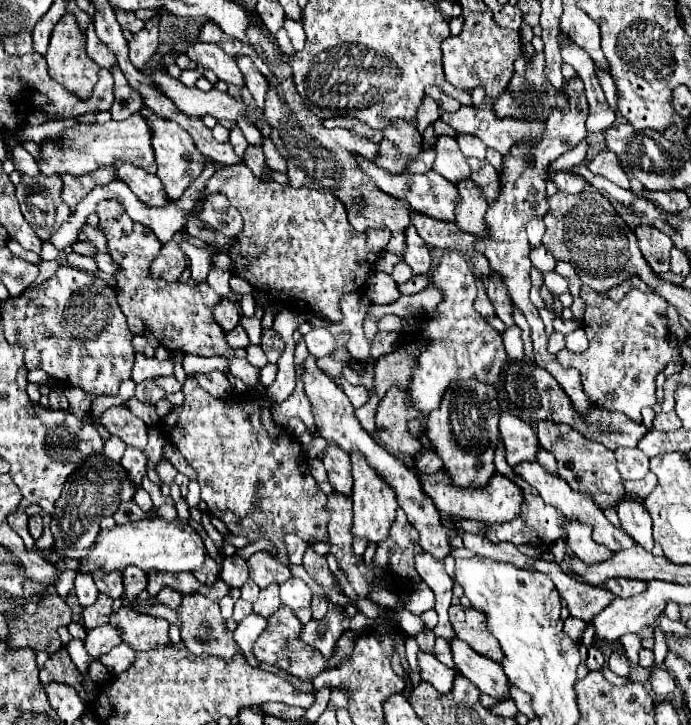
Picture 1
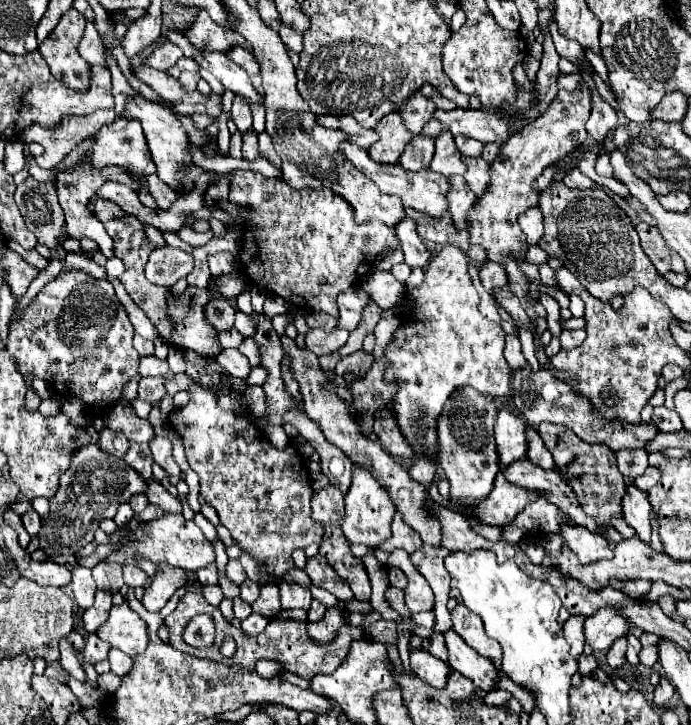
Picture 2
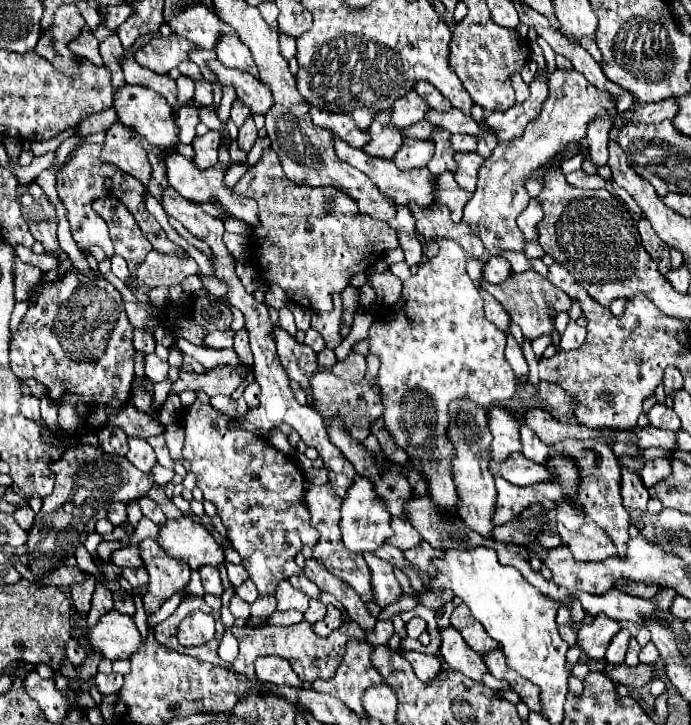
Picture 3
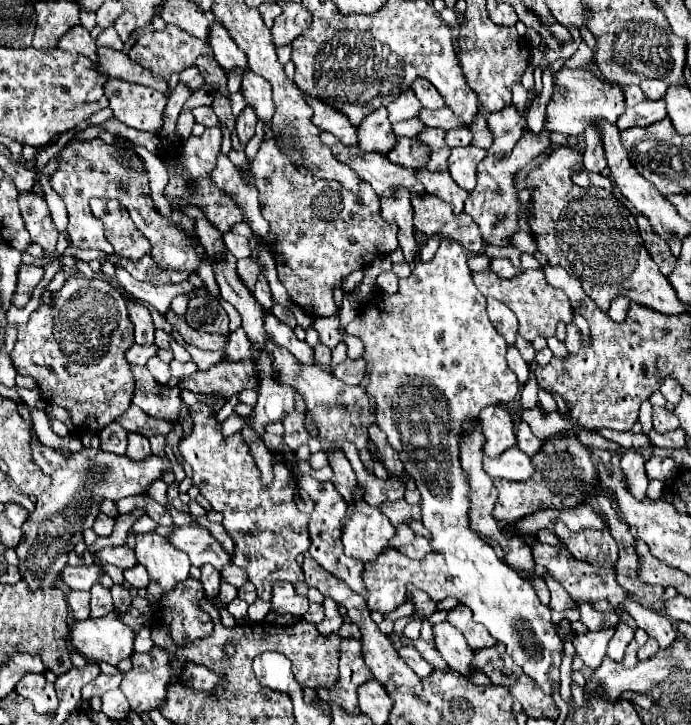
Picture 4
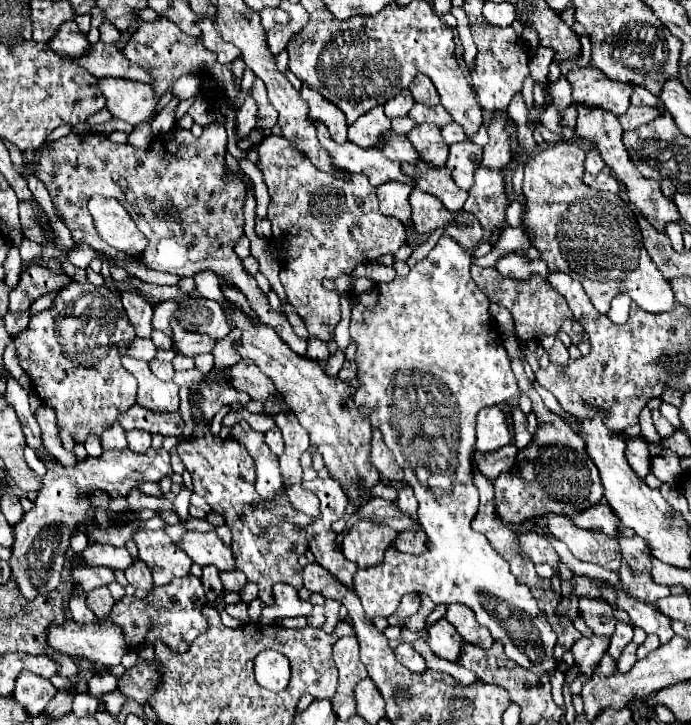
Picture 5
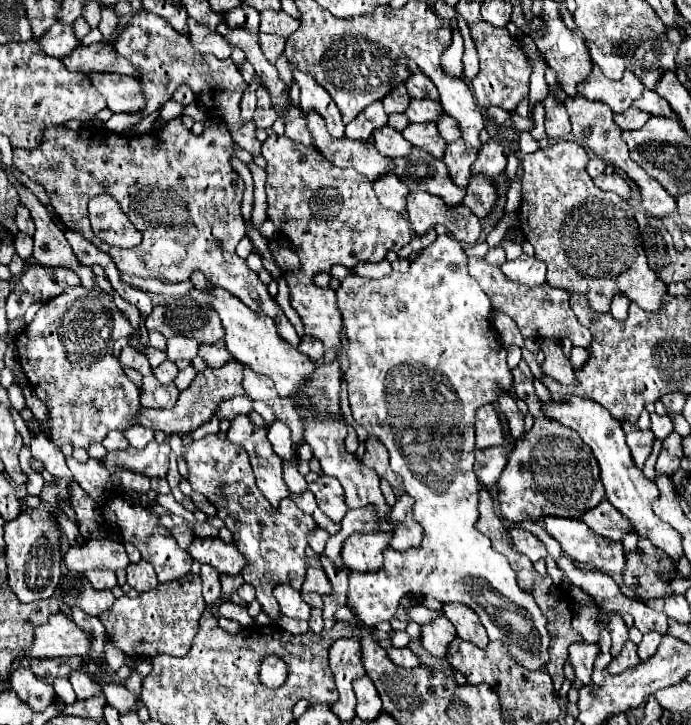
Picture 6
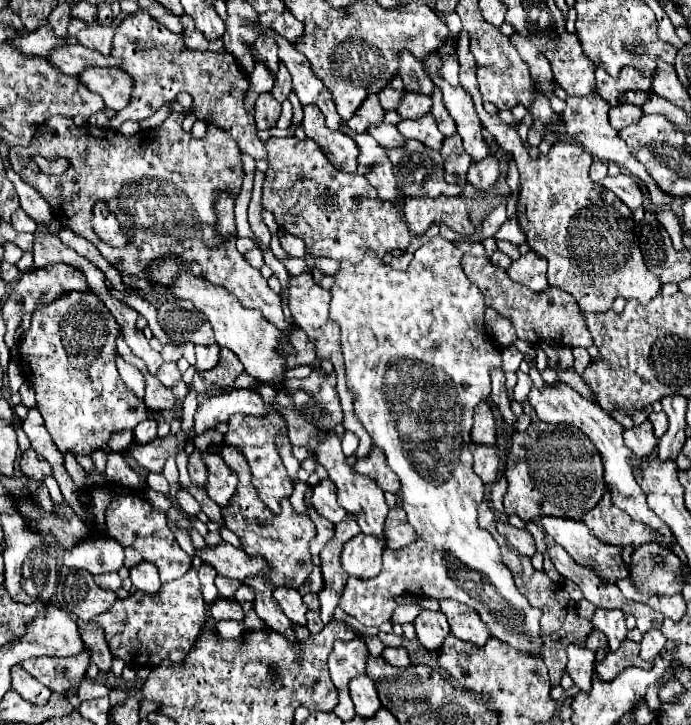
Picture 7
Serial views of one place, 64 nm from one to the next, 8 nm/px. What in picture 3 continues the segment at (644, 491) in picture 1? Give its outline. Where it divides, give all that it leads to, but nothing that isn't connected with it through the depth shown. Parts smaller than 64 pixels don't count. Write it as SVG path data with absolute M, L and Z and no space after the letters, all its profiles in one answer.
M656 458L652 462L646 462L646 466L640 472L642 484L646 488L652 488L658 480L664 480L668 474L670 474L670 460L666 458Z

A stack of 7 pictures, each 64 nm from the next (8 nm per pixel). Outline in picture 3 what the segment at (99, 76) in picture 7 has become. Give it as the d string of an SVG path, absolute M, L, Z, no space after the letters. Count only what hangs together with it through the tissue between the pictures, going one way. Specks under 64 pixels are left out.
M126 84L126 88L122 88L122 92L114 94L114 108L116 108L118 120L122 120L122 124L130 124L132 128L138 128L138 134L144 136L154 150L158 150L160 160L166 160L168 154L174 154L178 150L178 144L180 144L178 132L180 130L174 120L176 114L170 108L170 104L166 104L166 100L162 100L162 96L158 96L158 92L150 92L148 88Z

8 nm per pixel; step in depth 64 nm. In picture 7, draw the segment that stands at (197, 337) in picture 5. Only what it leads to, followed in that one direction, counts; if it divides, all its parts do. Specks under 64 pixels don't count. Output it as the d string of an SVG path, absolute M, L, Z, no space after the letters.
M168 342L164 348L162 348L162 358L166 362L178 362L182 358L182 352L180 352L180 342Z

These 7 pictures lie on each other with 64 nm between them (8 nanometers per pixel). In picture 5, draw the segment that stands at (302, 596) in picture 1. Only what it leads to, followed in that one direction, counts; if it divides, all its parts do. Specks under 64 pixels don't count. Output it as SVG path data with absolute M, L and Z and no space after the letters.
M276 584L274 586L274 606L264 608L262 612L262 622L268 624L276 618L286 618L286 616L306 616L312 610L312 604L298 598L298 592L294 586L288 584Z

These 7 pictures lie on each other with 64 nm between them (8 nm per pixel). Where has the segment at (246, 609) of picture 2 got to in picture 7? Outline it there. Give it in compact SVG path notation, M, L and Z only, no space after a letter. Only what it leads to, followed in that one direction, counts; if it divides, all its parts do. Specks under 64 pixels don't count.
M218 598L210 608L210 616L214 620L244 620L244 610L234 600Z

